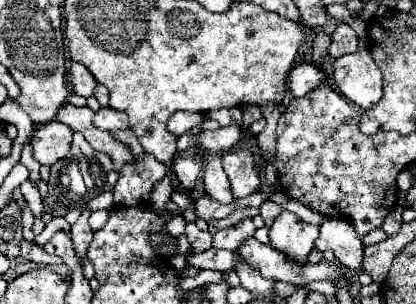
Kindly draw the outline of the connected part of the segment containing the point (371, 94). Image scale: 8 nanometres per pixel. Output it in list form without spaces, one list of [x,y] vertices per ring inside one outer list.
[[[368,48],[338,58],[334,62],[334,82],[342,96],[362,110],[372,108],[382,98],[382,72]]]

